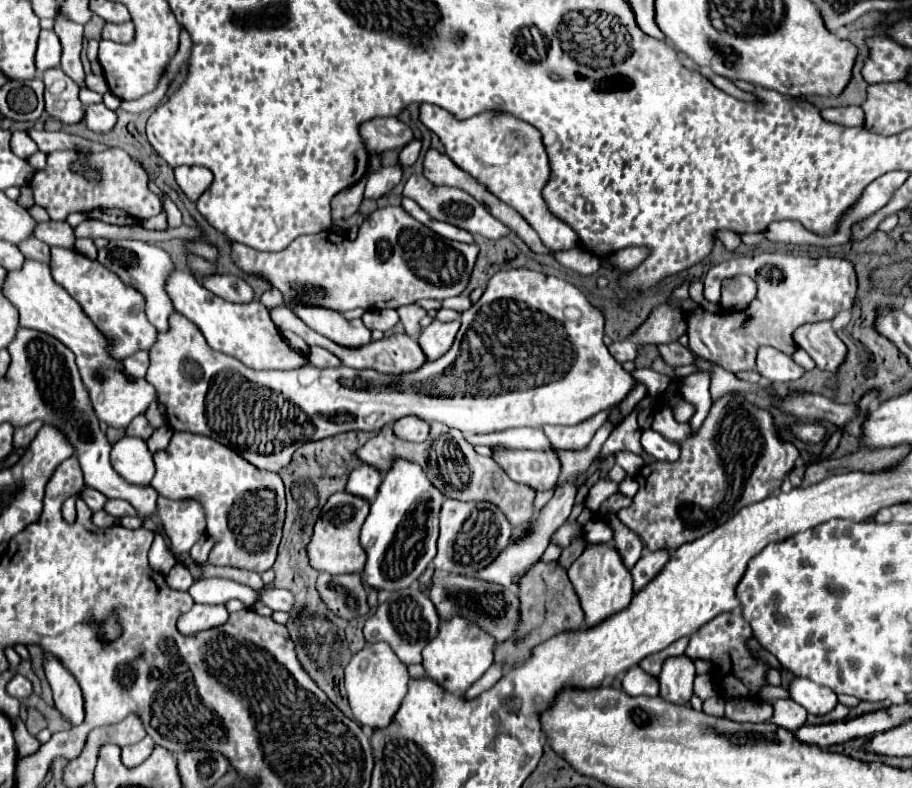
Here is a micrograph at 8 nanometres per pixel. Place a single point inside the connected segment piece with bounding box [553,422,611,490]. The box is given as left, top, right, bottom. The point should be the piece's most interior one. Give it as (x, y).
(572, 462)

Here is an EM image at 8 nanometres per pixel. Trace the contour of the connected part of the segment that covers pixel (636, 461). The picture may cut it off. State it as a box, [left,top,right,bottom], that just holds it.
[615,450,643,476]

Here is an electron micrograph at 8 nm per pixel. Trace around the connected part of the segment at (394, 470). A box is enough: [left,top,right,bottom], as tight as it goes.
[361,458,443,590]

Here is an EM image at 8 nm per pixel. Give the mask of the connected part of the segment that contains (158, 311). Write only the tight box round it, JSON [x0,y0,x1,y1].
[97,240,175,332]

